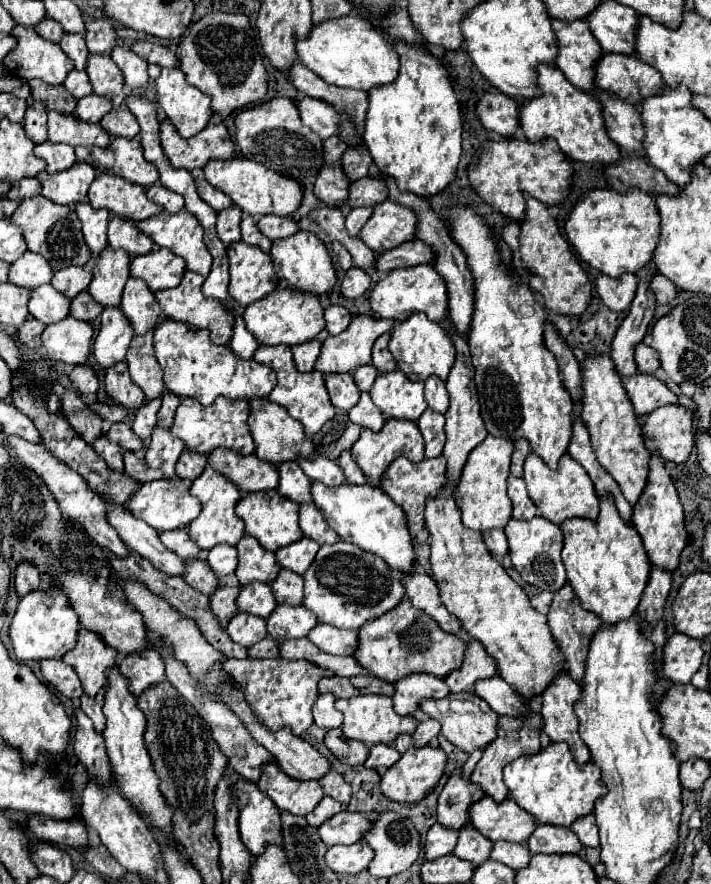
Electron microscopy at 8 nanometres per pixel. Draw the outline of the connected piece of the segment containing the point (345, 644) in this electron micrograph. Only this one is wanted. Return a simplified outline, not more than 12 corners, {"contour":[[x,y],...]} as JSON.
{"contour":[[317,624],[309,636],[327,654],[353,656],[355,630]]}

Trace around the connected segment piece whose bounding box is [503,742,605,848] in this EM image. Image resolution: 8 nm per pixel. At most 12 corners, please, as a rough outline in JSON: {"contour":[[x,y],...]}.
{"contour":[[565,742],[507,764],[503,782],[537,822],[573,824],[599,848],[591,812],[605,796]]}

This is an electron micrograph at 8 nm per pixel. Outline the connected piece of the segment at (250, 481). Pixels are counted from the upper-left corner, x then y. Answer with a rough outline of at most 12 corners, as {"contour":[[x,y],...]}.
{"contour":[[213,450],[209,466],[243,494],[273,490],[277,466],[255,454]]}

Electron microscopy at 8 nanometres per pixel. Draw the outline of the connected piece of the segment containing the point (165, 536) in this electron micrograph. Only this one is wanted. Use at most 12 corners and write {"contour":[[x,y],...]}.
{"contour":[[187,530],[161,534],[169,550],[183,560],[199,558],[201,548]]}

